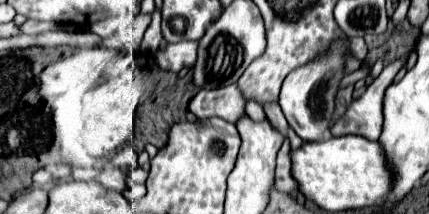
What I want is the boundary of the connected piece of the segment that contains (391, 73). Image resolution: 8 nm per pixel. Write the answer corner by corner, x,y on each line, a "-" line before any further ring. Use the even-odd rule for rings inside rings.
408,53
402,55
400,59
392,61
390,65
384,67
384,71
374,79
372,85
368,85
366,93
352,101
344,117
340,117
334,127
330,129
332,135
360,135
370,141
378,141
380,131
382,131
382,101
384,101
384,91
388,85
392,85
396,73
406,65

